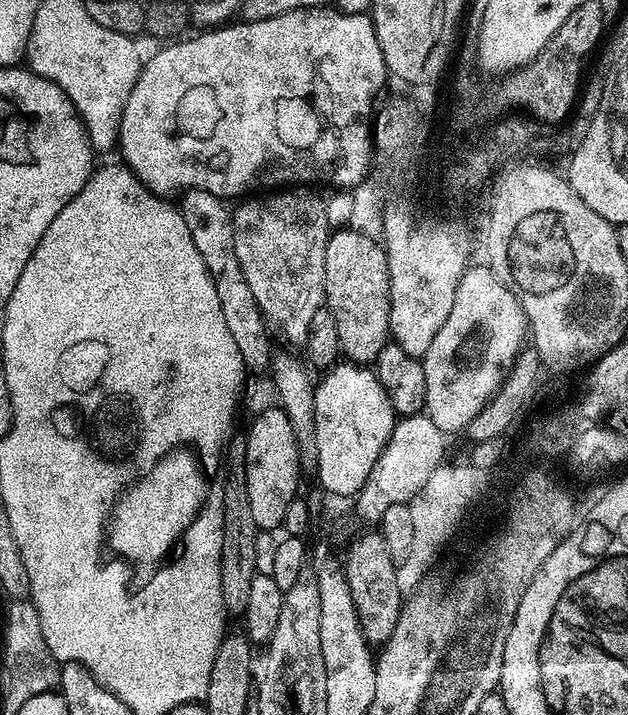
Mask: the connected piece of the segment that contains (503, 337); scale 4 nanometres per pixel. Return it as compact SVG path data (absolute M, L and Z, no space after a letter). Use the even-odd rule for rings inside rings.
M469 267L458 286L458 294L454 296L450 318L442 322L442 330L434 334L434 342L430 342L430 350L426 350L422 358L426 374L424 412L434 422L434 426L438 426L438 430L446 434L463 433L467 429L468 423L488 405L489 400L502 387L504 379L512 371L516 356L525 347L526 333L529 331L528 319L516 293L501 280L488 268Z

